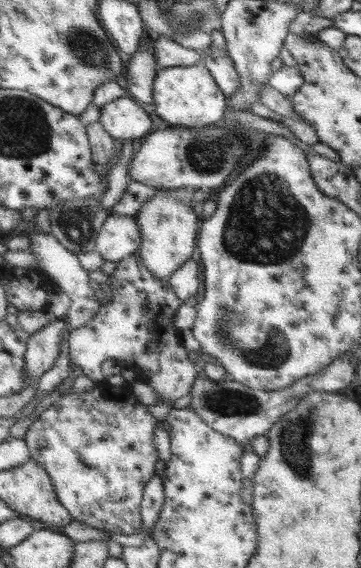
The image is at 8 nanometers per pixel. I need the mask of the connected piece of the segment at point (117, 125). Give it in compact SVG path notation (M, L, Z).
M128 95L105 104L99 122L113 138L123 143L146 138L155 129L157 120L150 109Z

